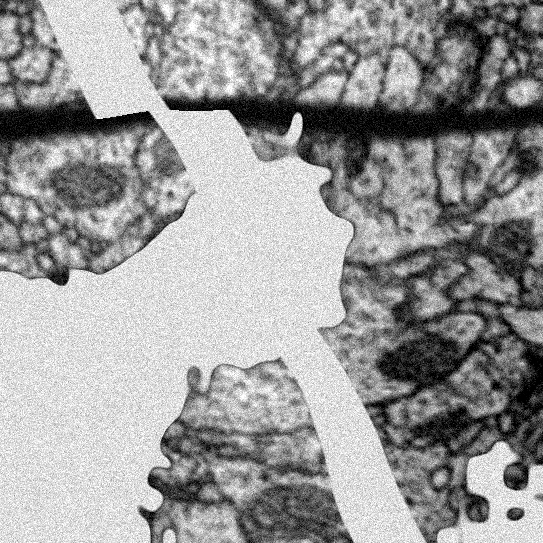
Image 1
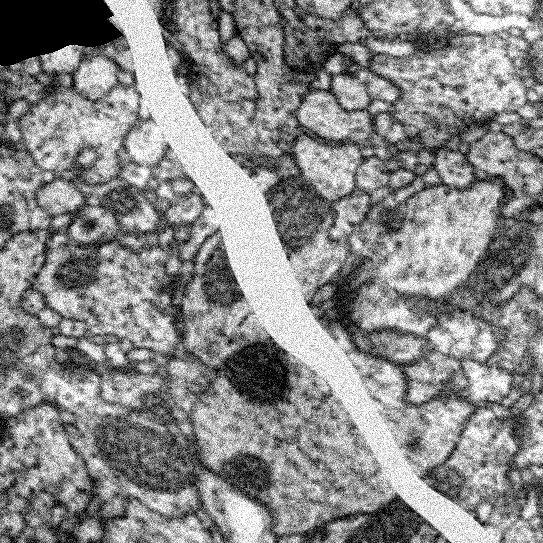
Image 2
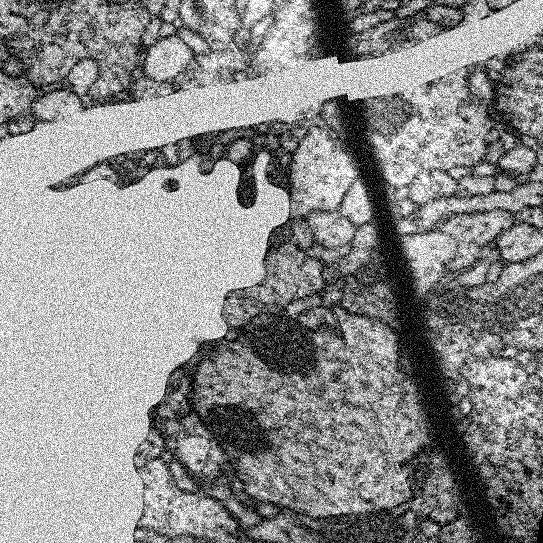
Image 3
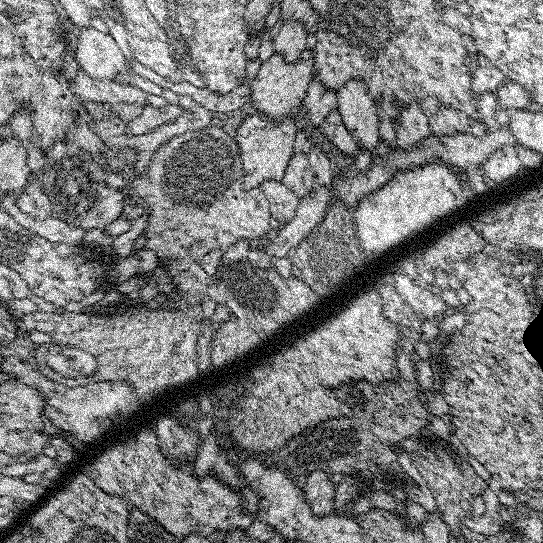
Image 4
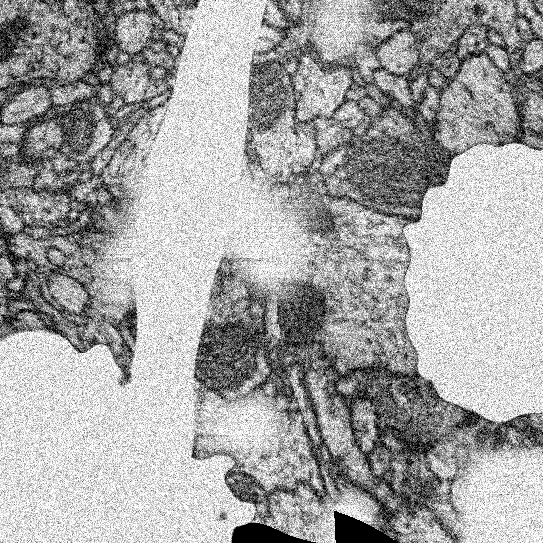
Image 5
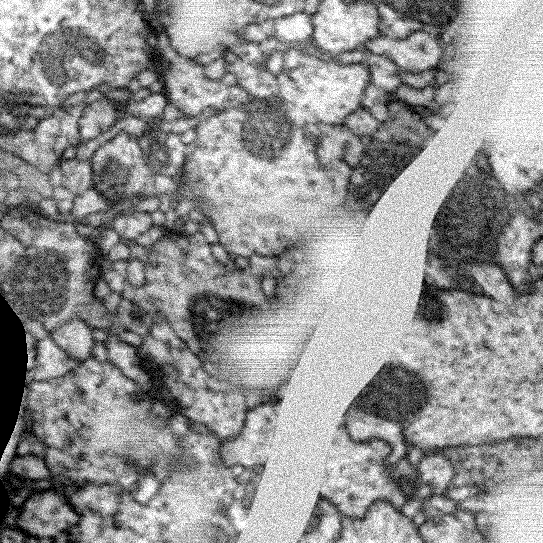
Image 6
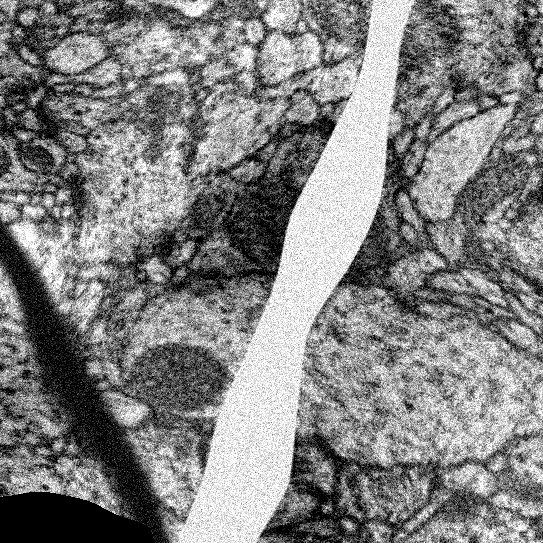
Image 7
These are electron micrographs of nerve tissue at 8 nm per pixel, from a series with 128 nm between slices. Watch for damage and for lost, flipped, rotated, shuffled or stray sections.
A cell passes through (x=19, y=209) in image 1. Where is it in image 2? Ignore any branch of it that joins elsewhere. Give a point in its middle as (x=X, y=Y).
(x=33, y=303)

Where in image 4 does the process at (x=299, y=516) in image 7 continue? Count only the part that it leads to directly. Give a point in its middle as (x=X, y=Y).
(x=174, y=502)

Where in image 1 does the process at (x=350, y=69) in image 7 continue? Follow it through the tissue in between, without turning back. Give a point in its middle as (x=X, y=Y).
(x=454, y=142)

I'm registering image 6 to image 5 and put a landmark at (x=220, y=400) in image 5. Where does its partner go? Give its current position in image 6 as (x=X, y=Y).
(x=238, y=391)

